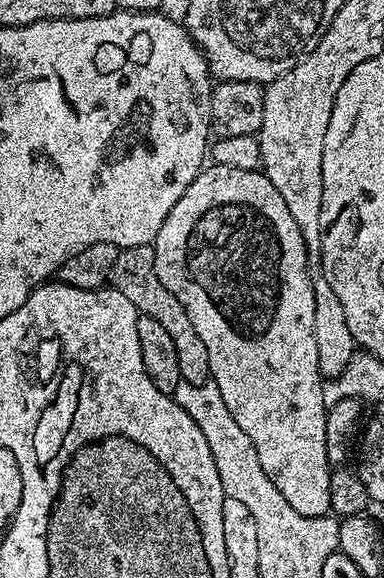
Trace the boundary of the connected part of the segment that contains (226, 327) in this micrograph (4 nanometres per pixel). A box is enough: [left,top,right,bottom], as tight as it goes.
[152,165,331,517]

